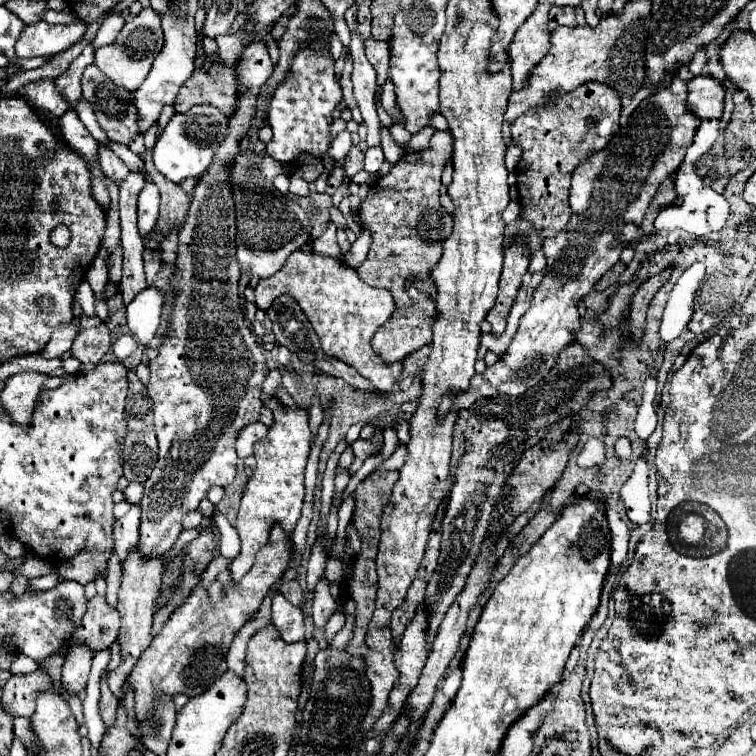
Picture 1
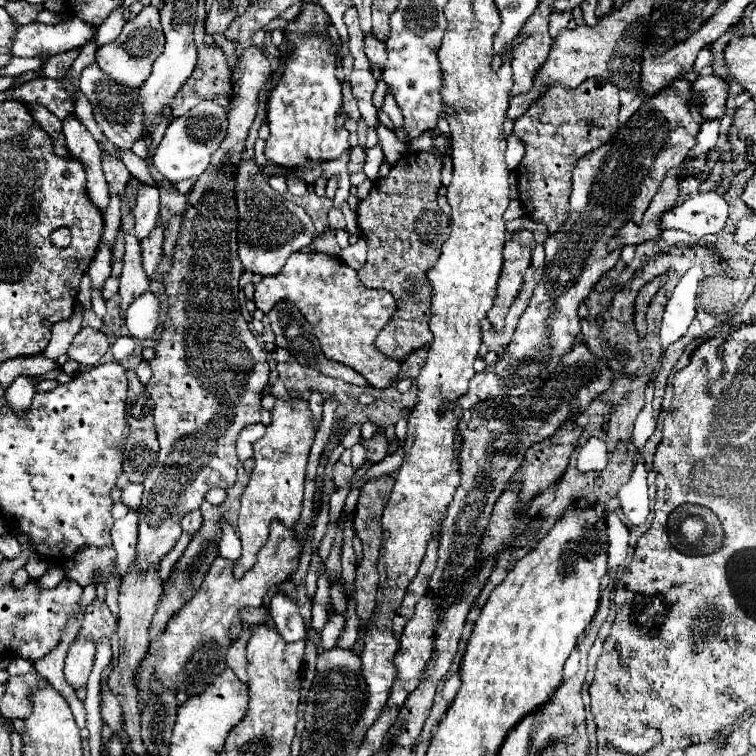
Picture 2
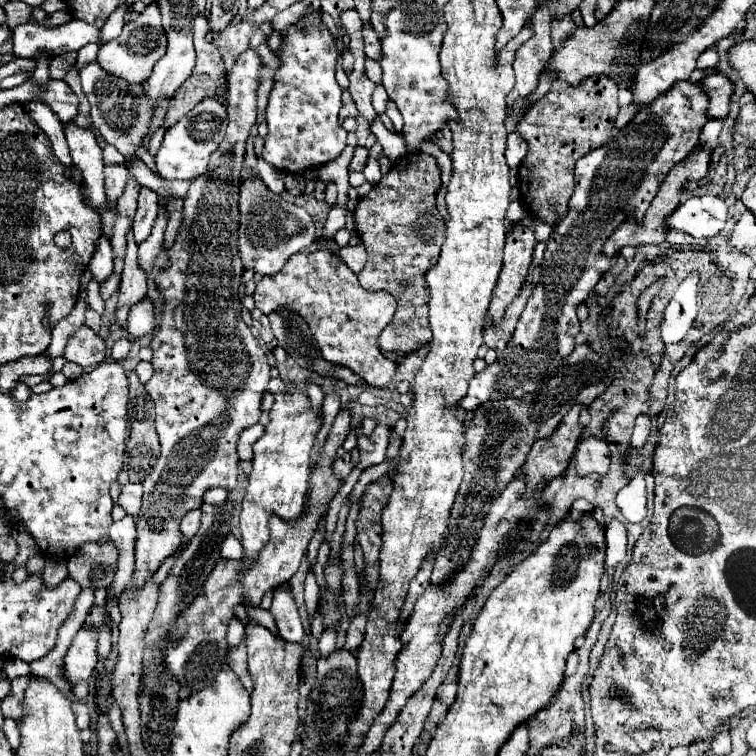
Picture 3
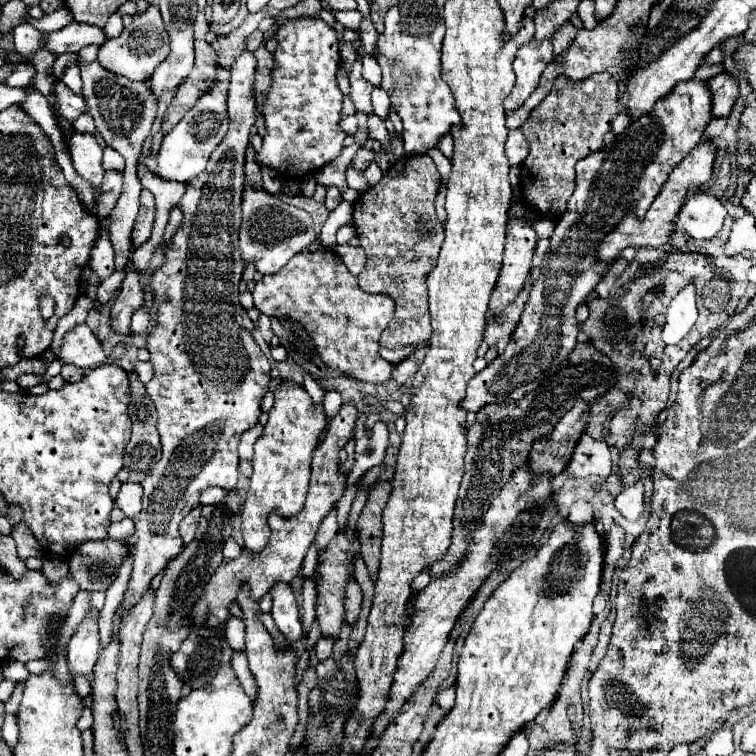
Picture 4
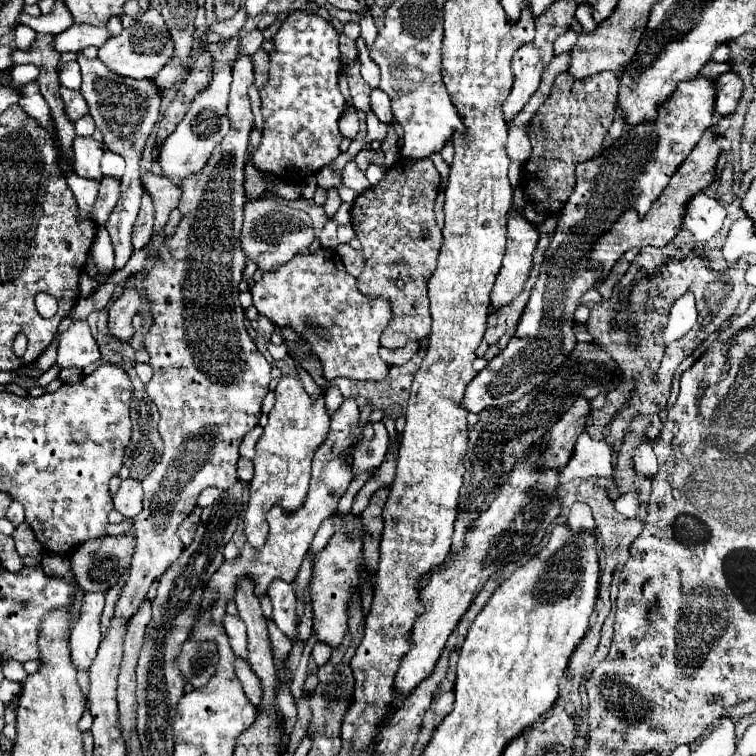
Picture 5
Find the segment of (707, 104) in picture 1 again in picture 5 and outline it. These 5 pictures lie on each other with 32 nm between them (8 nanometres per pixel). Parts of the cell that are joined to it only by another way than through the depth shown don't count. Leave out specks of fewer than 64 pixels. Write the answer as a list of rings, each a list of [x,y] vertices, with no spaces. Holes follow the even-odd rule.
[[[726,72],[716,78],[716,90],[718,90],[716,112],[720,116],[728,116],[736,110],[740,98],[742,98],[742,88],[744,88],[744,82],[734,72]]]

